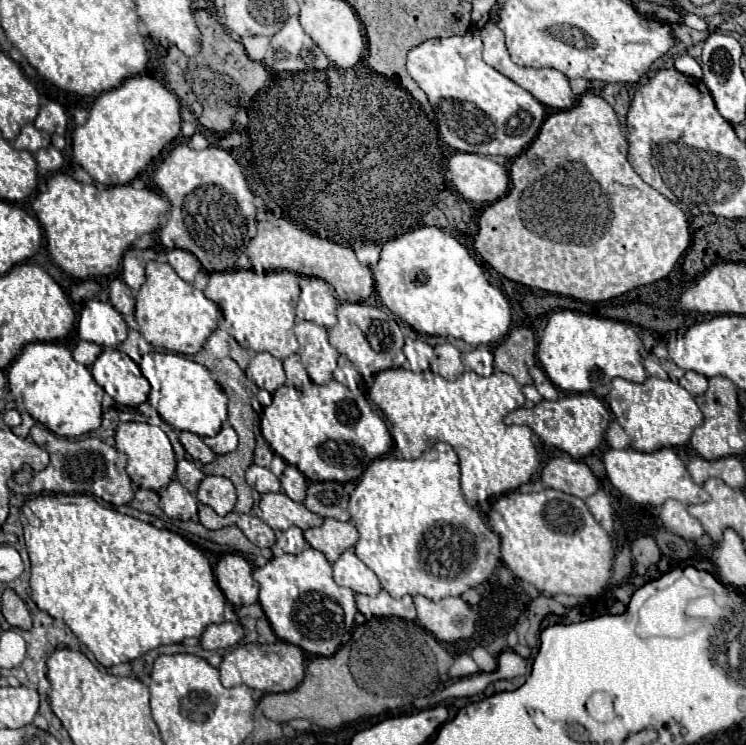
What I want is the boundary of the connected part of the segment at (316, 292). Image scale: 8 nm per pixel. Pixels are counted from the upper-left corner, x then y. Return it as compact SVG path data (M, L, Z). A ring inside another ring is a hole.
M300 278L300 300L296 306L296 318L308 320L324 328L332 328L336 324L336 298L334 290L328 282L320 278Z

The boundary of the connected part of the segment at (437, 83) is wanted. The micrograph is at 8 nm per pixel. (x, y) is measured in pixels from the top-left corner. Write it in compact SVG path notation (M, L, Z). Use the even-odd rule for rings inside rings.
M468 30L464 36L426 40L408 52L406 66L408 74L428 96L442 140L460 152L474 152L484 156L500 154L506 158L516 158L536 138L540 124L546 118L544 106L530 92L482 60L482 40L478 30Z

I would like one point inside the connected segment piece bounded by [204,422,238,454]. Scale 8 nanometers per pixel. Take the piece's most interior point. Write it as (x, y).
(225, 441)

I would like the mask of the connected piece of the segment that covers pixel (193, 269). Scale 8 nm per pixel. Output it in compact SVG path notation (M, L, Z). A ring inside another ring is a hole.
M182 248L168 250L166 260L174 268L174 272L186 282L194 282L194 276L200 272L200 262L188 250L182 250Z

